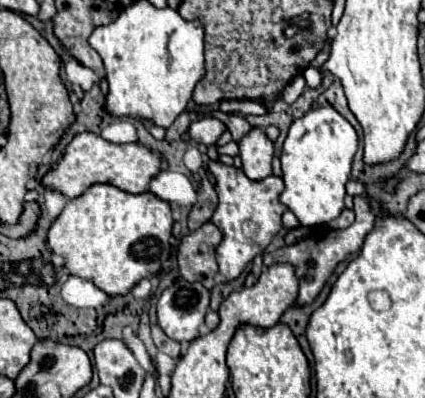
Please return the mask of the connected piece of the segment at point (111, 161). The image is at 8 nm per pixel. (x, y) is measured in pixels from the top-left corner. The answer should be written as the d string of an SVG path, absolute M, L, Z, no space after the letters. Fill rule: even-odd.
M80 133L68 143L56 167L42 177L42 185L66 195L68 199L82 195L90 185L96 183L110 183L126 193L144 193L148 191L150 179L160 169L162 169L162 159L140 143L116 145L102 139L96 133Z

